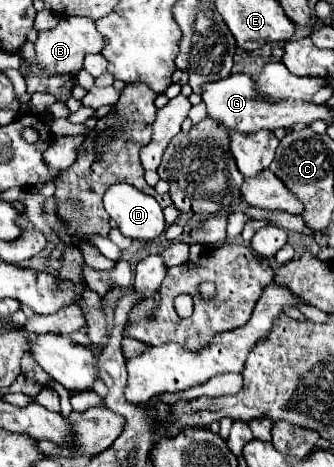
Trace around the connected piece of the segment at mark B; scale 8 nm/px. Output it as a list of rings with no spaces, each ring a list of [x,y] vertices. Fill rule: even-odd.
[[[64,17],[64,19],[60,19],[60,23],[54,29],[38,33],[38,39],[34,43],[36,57],[24,69],[20,69],[20,73],[22,73],[22,77],[28,77],[28,75],[72,75],[82,69],[82,61],[88,53],[100,53],[102,47],[104,47],[104,39],[92,19]]]

